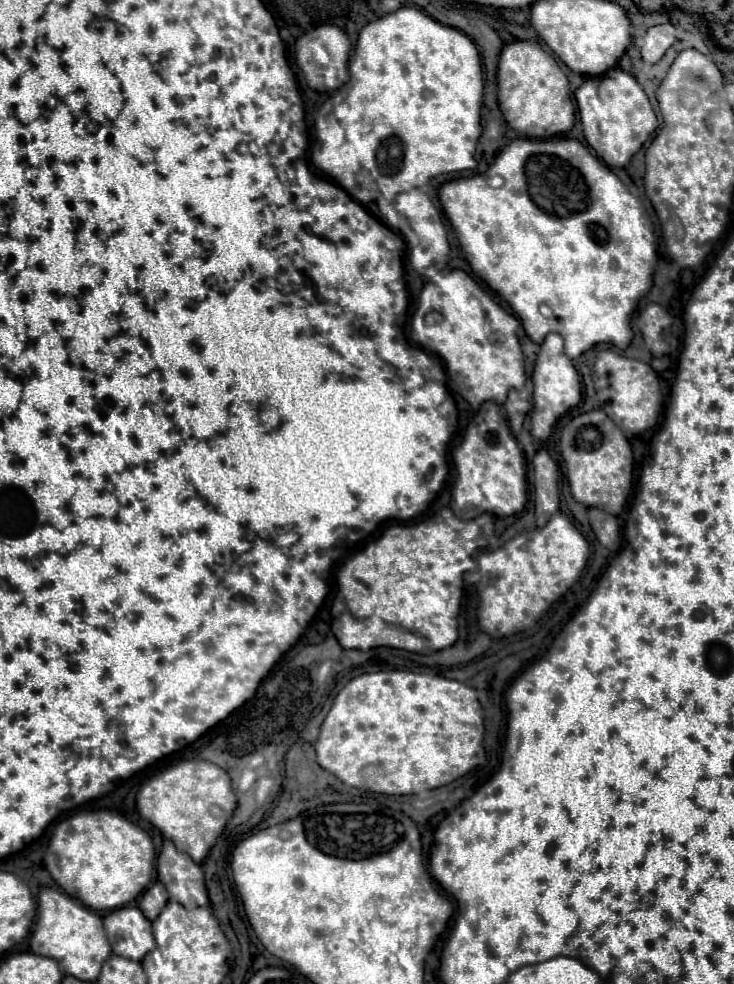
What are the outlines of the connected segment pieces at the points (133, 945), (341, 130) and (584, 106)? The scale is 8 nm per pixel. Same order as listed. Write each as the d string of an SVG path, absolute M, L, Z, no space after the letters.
M123 906L103 916L107 940L115 954L131 960L141 960L143 954L155 950L151 922L137 906Z
M403 6L391 14L385 14L369 24L363 26L363 30L359 32L357 44L355 44L355 52L353 58L349 62L349 82L339 88L333 96L329 96L323 106L319 108L317 120L315 120L315 132L317 132L317 140L319 140L319 152L311 152L311 160L317 168L321 168L323 172L327 172L329 176L333 176L341 188L345 188L355 200L369 204L375 202L375 198L381 196L379 192L379 180L385 178L383 176L383 166L381 162L405 162L409 166L409 178L407 184L413 188L419 188L423 184L427 184L429 178L435 178L439 174L447 174L447 172L459 172L459 170L469 170L469 168L476 168L477 161L475 159L475 146L481 134L481 102L483 102L483 68L481 68L481 56L477 46L471 42L471 38L467 34L463 34L457 28L445 26L441 22L437 22L435 18L427 16L425 12L421 12L419 8L411 8L411 6Z
M611 68L607 74L585 78L575 90L575 100L585 140L609 168L623 168L659 126L647 94L639 82L621 68Z

